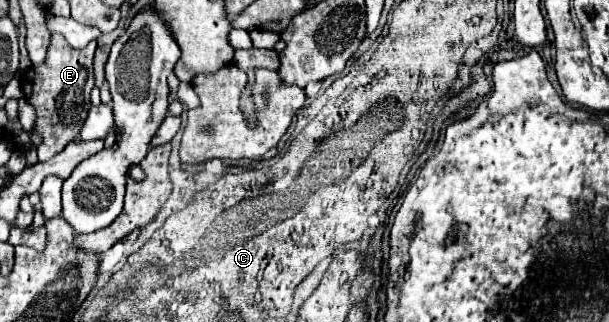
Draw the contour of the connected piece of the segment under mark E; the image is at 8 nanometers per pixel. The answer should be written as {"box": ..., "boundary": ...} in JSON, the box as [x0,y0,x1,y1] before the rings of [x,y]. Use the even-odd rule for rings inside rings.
{"box":[21,34,95,162],"boundary":[[[53,34],[43,66],[31,66],[21,76],[23,94],[37,110],[37,124],[33,130],[43,136],[43,144],[37,146],[39,162],[51,160],[79,136],[79,128],[91,108],[89,92],[93,88],[93,52],[95,42],[89,42],[83,50],[75,50],[61,34]]]}

